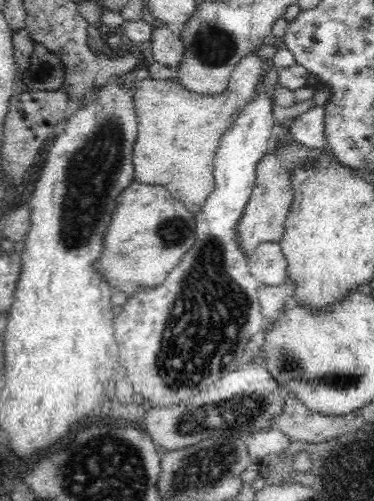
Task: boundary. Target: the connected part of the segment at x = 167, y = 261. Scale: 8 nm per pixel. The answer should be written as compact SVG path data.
M132 181L115 202L117 207L107 231L103 233L101 253L93 261L93 270L103 276L111 289L131 281L149 288L160 286L193 247L196 240L195 216L159 185Z

